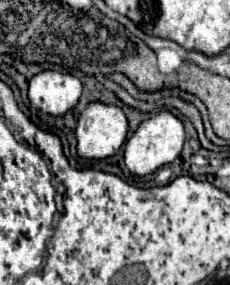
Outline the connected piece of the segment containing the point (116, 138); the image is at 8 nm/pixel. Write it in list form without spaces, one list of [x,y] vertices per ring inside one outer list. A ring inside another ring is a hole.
[[[91,102],[79,116],[75,136],[81,158],[109,158],[127,138],[127,118],[119,106]]]

